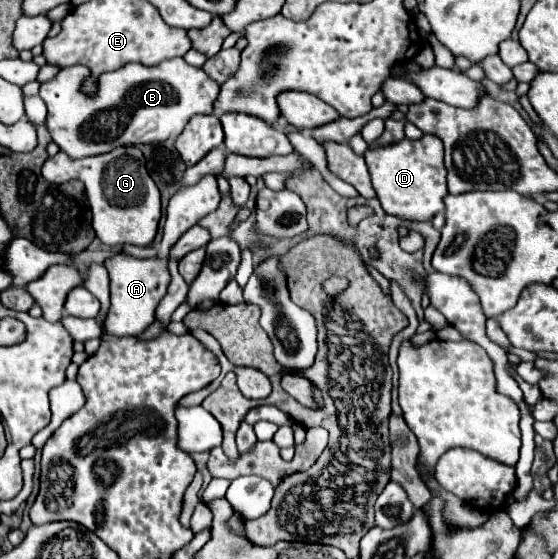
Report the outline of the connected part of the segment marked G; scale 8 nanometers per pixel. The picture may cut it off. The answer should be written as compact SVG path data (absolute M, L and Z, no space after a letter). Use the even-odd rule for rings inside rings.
M122 146L102 156L78 160L58 152L56 156L44 162L42 176L54 184L74 178L84 182L86 196L94 216L92 226L102 244L148 246L154 240L160 220L160 192L146 170L144 154L136 146Z

